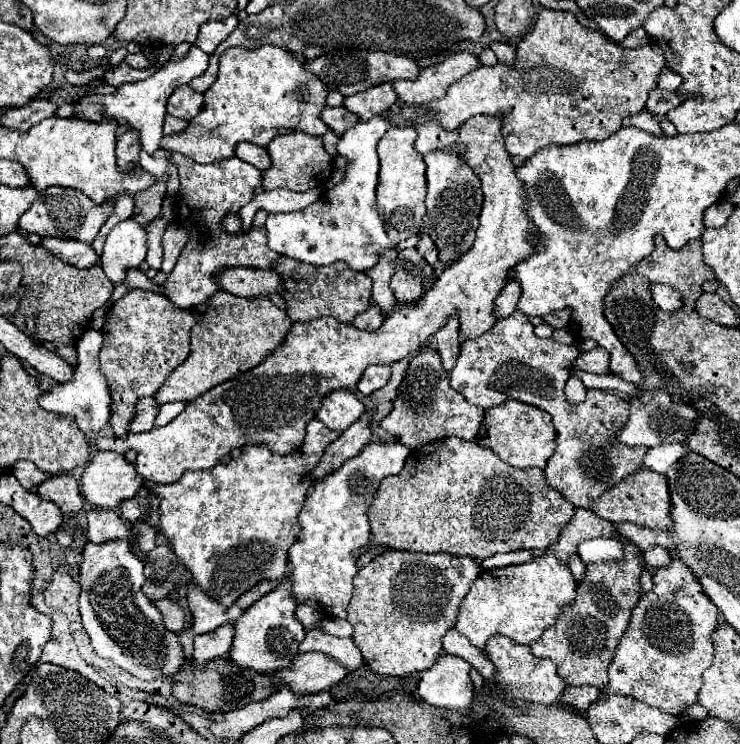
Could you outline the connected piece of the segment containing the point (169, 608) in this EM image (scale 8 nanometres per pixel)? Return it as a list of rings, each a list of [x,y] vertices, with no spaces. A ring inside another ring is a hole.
[[[166,598],[166,600],[158,600],[154,604],[164,614],[164,626],[168,630],[180,632],[184,628],[184,624],[186,624],[186,612],[184,612],[184,608],[178,602]]]

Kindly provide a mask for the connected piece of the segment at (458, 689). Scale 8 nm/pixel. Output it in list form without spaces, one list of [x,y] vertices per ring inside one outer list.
[[[440,656],[438,662],[420,674],[418,694],[432,706],[444,706],[466,714],[474,696],[470,666],[456,656]]]

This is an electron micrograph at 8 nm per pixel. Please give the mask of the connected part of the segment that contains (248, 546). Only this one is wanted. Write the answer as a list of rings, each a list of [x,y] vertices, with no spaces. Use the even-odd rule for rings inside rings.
[[[312,418],[306,426],[306,438],[302,450],[280,456],[268,450],[264,444],[244,446],[238,458],[228,464],[218,464],[210,470],[186,472],[176,484],[154,484],[150,490],[160,496],[160,532],[172,544],[174,554],[192,572],[194,582],[222,606],[234,604],[234,600],[256,586],[262,580],[282,580],[288,574],[288,550],[300,534],[298,514],[304,506],[308,490],[314,486],[310,472],[320,462],[326,446],[338,438],[340,432],[328,430],[318,418]]]

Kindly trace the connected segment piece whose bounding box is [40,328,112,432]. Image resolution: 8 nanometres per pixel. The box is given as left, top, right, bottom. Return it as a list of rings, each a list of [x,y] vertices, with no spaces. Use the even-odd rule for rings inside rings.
[[[88,328],[78,338],[78,342],[80,342],[80,364],[76,366],[74,378],[70,382],[66,382],[66,384],[56,384],[50,392],[46,392],[40,398],[40,406],[44,410],[76,418],[76,424],[78,424],[78,428],[82,432],[98,432],[108,424],[108,420],[110,420],[110,404],[112,404],[108,382],[104,380],[104,374],[100,372],[100,364],[98,364],[98,354],[100,354],[100,346],[102,346],[102,334],[98,330]]]

